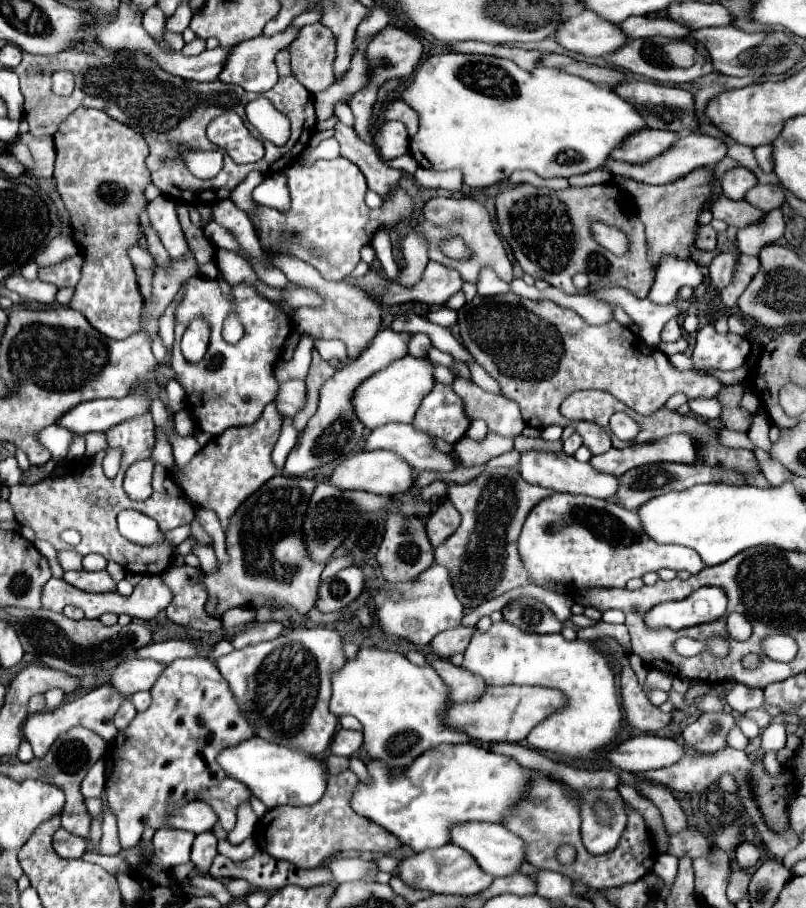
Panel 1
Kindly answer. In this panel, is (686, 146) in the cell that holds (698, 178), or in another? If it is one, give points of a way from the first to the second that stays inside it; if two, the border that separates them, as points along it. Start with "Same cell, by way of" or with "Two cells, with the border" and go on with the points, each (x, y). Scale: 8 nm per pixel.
Two cells, with the border (621, 177), (630, 177), (649, 185), (666, 185), (667, 183), (677, 181), (677, 179), (682, 179), (685, 175), (691, 173), (693, 169), (713, 167)

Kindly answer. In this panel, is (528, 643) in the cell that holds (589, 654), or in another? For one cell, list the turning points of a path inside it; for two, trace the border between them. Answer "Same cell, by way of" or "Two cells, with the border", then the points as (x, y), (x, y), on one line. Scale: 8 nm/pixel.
Same cell, by way of (562, 663)

